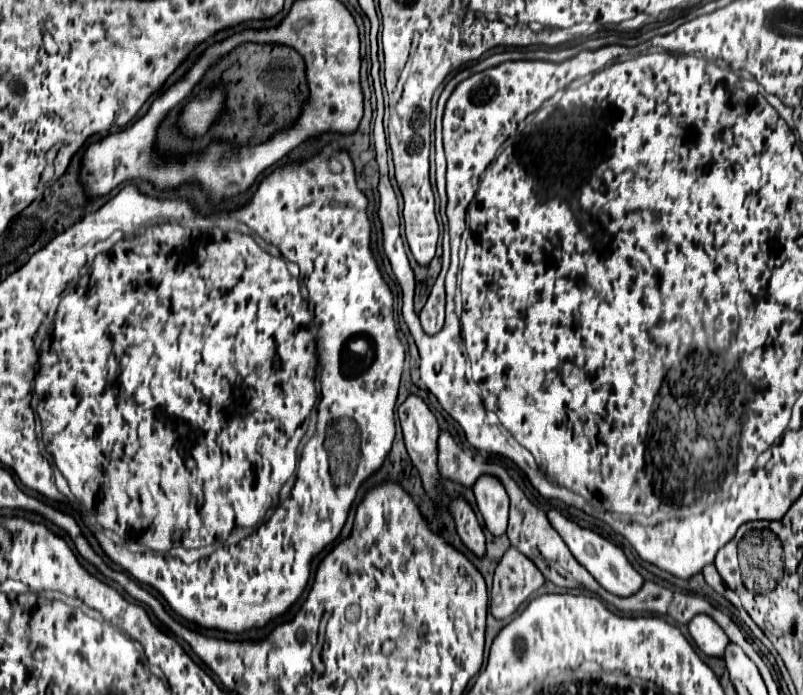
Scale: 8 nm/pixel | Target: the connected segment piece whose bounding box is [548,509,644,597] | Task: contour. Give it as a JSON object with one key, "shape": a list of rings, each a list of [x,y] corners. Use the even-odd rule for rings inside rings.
{"shape":[[[552,509],[548,511],[548,519],[550,525],[558,531],[558,535],[564,539],[564,543],[568,545],[568,549],[572,551],[572,555],[576,557],[576,561],[586,567],[586,571],[610,593],[618,595],[618,597],[632,597],[640,591],[640,585],[644,585],[642,575],[630,565],[630,561],[626,559],[624,551],[616,545],[612,545],[610,541],[606,541],[604,537],[600,537],[598,533],[590,531],[590,529],[582,529],[576,523],[572,523],[570,519],[566,519],[560,511]]]}

